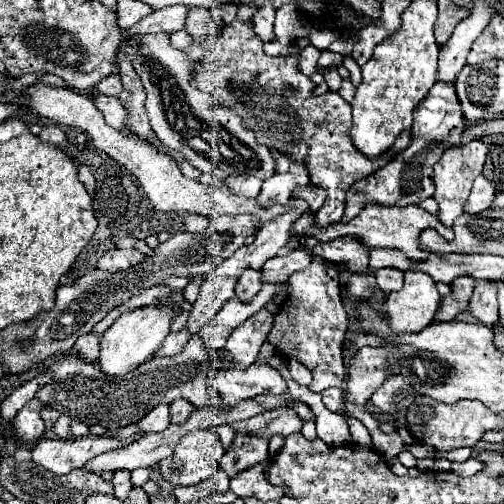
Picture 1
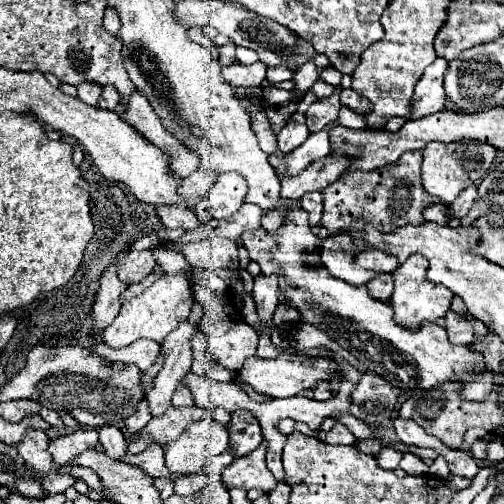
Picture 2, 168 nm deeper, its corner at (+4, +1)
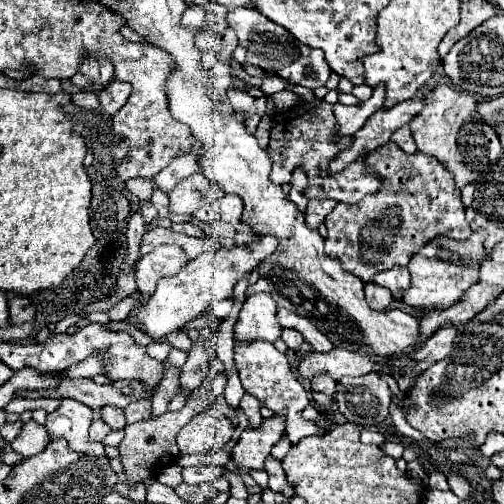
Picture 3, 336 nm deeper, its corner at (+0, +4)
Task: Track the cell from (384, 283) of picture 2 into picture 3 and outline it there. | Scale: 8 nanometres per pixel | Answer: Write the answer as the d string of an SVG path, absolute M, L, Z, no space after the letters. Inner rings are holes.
M367 283L365 285L365 299L369 303L371 309L375 311L385 311L391 307L393 303L393 297L391 297L391 291L385 289L385 287L379 287L375 283Z

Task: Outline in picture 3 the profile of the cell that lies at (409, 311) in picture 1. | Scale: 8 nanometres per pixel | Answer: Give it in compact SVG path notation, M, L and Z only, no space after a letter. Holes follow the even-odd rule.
M483 229L475 231L467 241L455 241L445 236L437 236L430 241L425 247L411 257L407 269L411 273L411 289L405 291L403 301L409 307L415 309L431 309L431 307L451 307L455 305L461 295L479 279L479 267L485 259L489 259L489 253L483 249L487 233ZM439 247L445 247L451 251L451 257L441 257ZM461 257L467 257L467 263L461 261Z

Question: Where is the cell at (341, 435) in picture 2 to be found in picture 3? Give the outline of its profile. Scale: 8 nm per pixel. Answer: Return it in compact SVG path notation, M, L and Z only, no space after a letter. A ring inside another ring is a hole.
M255 341L255 343L237 343L235 345L235 365L239 369L239 379L245 391L255 395L265 407L287 413L287 439L289 443L299 443L307 435L323 435L325 431L319 429L313 421L305 421L301 417L301 411L309 405L309 395L303 383L295 377L295 373L289 367L289 361L283 353L279 353L271 343L267 341Z

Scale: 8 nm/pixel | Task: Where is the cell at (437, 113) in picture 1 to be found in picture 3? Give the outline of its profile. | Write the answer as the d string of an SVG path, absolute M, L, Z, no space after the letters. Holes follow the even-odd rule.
M389 141L385 147L377 147L373 155L367 155L367 165L383 177L381 191L367 195L355 205L337 203L325 219L325 255L337 257L347 273L357 275L367 285L373 281L373 275L407 265L415 251L437 235L455 241L469 239L471 227L465 219L459 189L453 183L453 175L435 157L425 153L409 155L397 143Z

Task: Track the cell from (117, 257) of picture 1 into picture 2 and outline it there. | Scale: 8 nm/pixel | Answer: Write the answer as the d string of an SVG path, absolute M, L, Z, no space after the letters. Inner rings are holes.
M131 250L117 264L117 274L119 274L121 282L135 284L135 282L143 280L155 266L157 266L157 262L155 262L155 258L153 258L153 254L149 250L143 250L143 252Z

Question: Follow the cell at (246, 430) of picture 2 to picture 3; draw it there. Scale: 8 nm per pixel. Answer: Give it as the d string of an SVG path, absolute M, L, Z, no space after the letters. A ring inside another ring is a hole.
M245 393L243 397L241 397L241 403L239 403L239 407L241 407L241 411L247 415L247 419L249 419L249 423L253 425L253 427L259 427L261 425L261 413L259 413L259 401L257 399L253 399L253 395L249 395L249 393Z

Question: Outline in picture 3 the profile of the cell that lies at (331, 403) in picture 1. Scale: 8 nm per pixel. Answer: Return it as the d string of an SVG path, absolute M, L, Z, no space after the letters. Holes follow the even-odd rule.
M323 375L311 379L311 389L313 389L313 391L321 391L321 393L325 393L325 395L329 395L329 397L335 393L335 385L337 385L337 383L335 383L333 379L323 377Z

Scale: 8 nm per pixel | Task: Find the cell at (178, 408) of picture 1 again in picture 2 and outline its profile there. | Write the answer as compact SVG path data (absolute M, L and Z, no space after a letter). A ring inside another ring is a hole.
M179 386L173 394L173 406L175 408L185 408L185 406L193 406L193 396L189 390L185 390L183 386Z

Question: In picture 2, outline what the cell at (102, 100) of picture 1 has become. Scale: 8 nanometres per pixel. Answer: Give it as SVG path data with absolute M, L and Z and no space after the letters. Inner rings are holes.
M83 82L83 84L77 86L77 90L79 90L79 98L81 98L85 104L97 108L97 102L99 102L99 96L101 96L101 90L103 90L99 84Z

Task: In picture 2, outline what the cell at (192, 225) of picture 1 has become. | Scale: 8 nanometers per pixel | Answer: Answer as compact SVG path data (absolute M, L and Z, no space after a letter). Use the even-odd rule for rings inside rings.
M159 206L157 208L161 222L165 228L183 228L183 230L195 230L199 228L199 218L183 206Z

